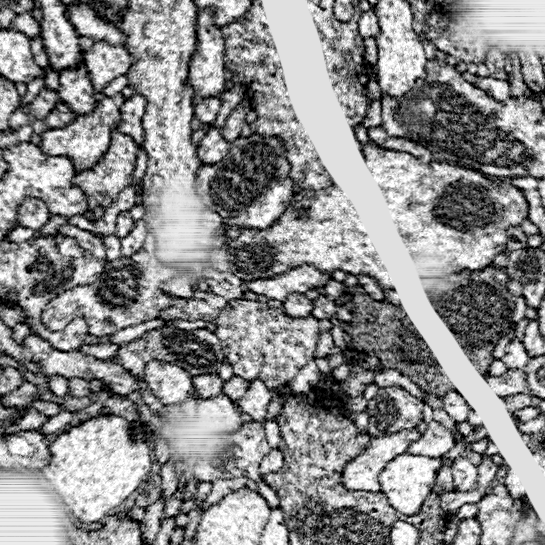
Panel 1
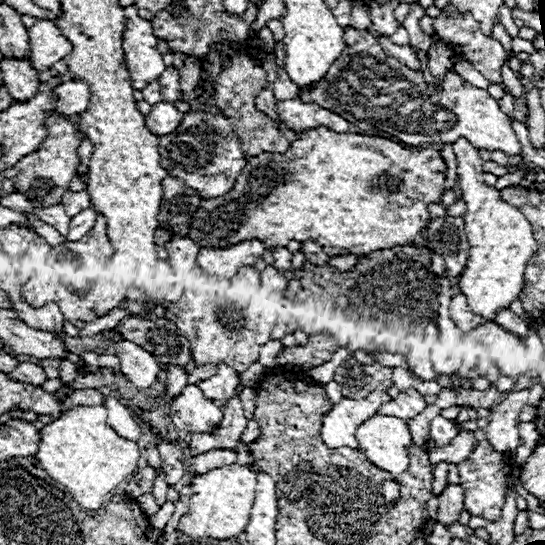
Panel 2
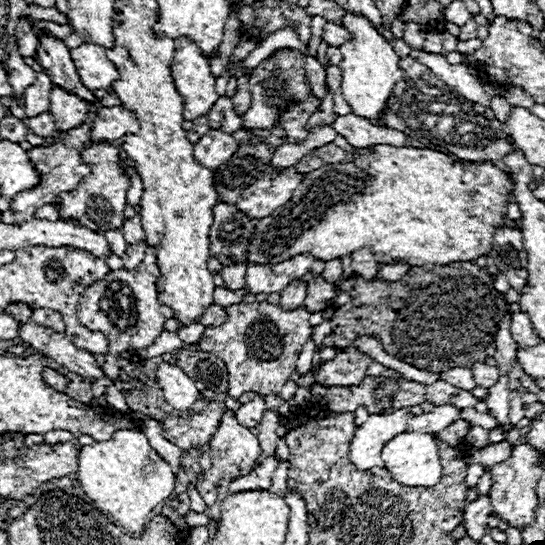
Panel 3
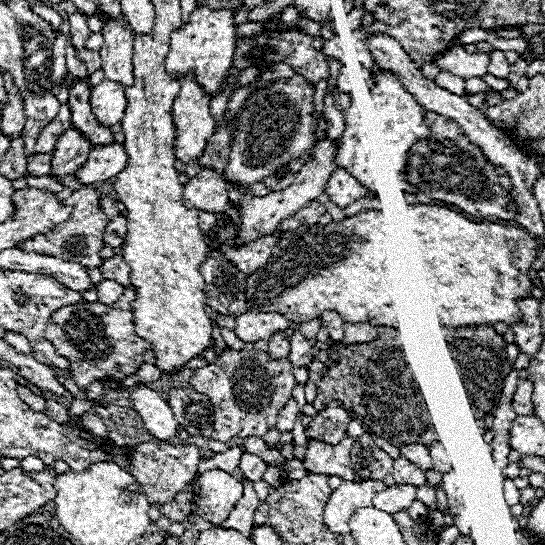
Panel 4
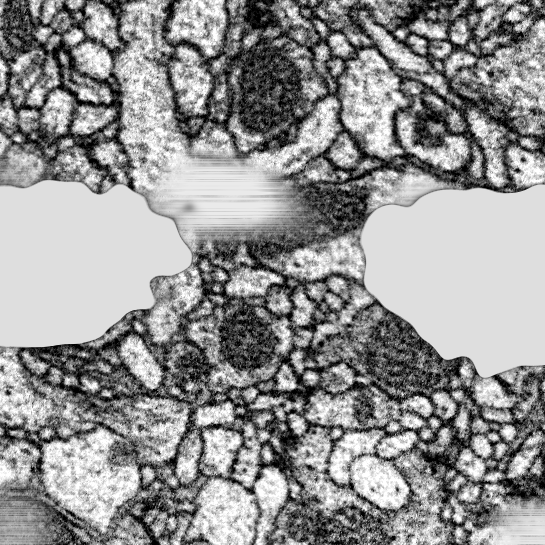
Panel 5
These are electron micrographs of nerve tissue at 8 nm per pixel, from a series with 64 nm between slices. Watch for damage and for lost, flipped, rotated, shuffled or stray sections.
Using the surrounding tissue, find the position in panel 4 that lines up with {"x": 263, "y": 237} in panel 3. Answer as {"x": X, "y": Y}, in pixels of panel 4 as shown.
{"x": 250, "y": 288}

